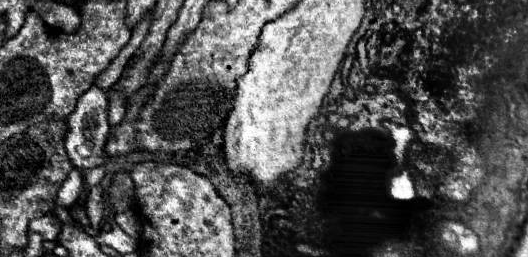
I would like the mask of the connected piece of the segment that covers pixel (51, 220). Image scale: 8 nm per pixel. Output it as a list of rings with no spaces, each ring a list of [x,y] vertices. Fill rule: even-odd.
[[[53,213],[47,215],[47,217],[43,215],[41,219],[33,219],[29,225],[31,225],[29,231],[39,231],[49,241],[53,241],[55,235],[59,235],[59,229],[61,229],[61,223],[57,221],[57,217]]]

